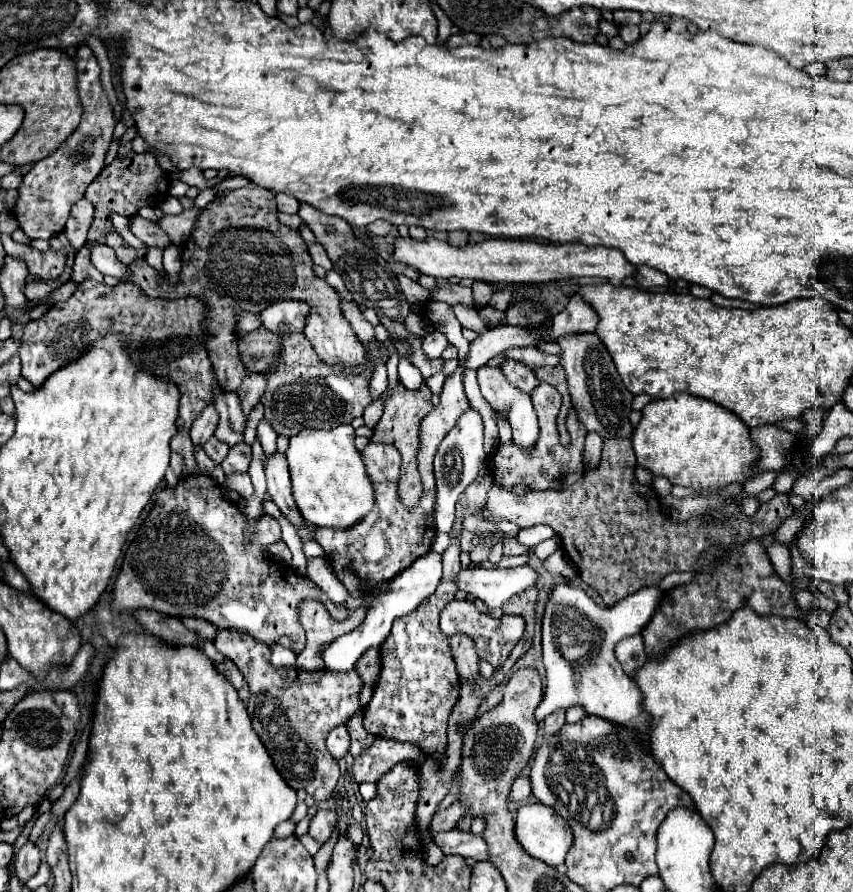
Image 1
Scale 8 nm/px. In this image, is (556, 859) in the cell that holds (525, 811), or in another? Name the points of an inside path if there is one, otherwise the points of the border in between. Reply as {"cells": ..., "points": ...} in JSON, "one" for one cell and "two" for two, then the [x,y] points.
{"cells":"one","points":[[549,834]]}

